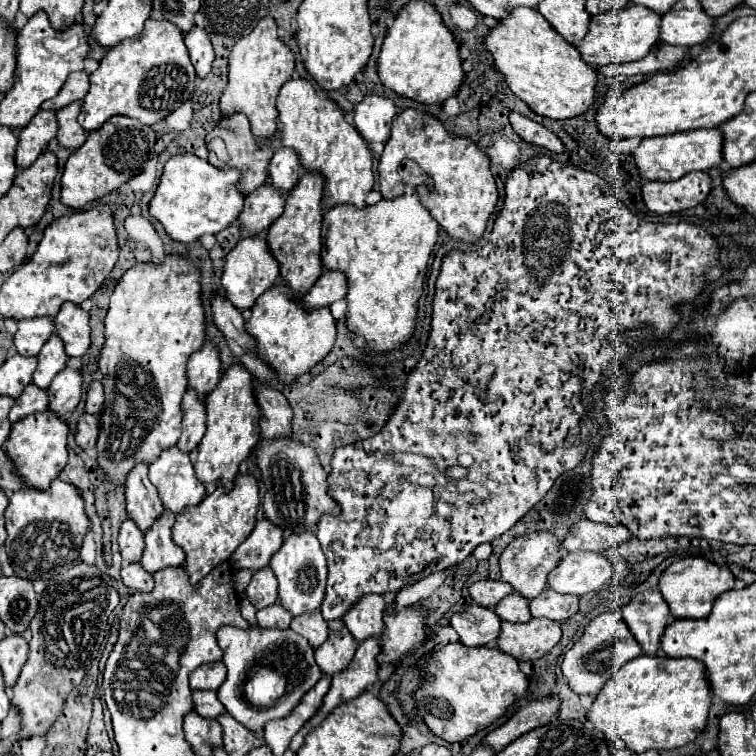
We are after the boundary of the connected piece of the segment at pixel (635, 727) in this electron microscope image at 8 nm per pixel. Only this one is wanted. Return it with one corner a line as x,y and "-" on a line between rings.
640,655
622,665
594,699
588,719
608,739
620,739
634,753
676,749
694,741
706,727
710,711
710,683
698,659

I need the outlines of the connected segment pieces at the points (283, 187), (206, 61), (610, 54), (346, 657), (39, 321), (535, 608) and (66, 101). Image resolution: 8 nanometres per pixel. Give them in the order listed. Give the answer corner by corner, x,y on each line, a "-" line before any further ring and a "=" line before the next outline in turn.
280,147
274,153
268,171
270,171
270,183
282,193
288,193
306,173
300,163
300,155
296,155
292,147
=
192,27
192,31
188,31
184,35
184,43
190,51
190,59
192,59
192,65
196,67
196,73
198,77
206,77
210,73
210,67
212,67
212,61
214,61
214,47
210,43
210,37
204,29
200,27
=
628,5
618,11
608,11
594,15
590,21
590,31
578,43
578,49
584,57
584,61
592,67
604,67
610,63
628,63
628,61
638,61
648,55
648,51
660,41
660,23
662,15
642,7
642,5
=
340,619
328,623
328,627
330,627
330,637
322,647
316,649
316,663
324,675
334,677
338,671
348,669
358,643
350,635
350,631
346,631
346,625
=
34,317
18,321
18,331
14,335
14,345
20,355
38,355
42,345
54,333
52,317
=
544,589
538,597
530,601
532,617
546,617
552,621
566,621
578,611
578,597
576,595
562,595
554,589
=
78,71
78,75
70,75
70,79
64,83
62,91
54,99
48,99
46,103
42,103
42,109
58,111
60,107
70,105
72,101
84,99
86,93
88,93
88,75
86,71

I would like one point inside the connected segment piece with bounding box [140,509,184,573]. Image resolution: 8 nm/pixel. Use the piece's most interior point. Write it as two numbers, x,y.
161,551

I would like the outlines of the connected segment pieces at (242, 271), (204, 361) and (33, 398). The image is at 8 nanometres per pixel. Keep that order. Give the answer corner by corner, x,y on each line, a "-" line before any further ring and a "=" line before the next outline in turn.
258,233
258,235
248,235
242,237
236,247
226,255
226,265
224,265
224,273
222,273
222,287
228,293
228,299
238,307
238,309
250,309
254,305
254,301
268,291
276,279
280,277
280,263
274,259
268,243
266,243
266,235
=
206,341
202,349
194,351
188,361
188,387
196,389
200,395
208,395
220,381
222,367
218,347
=
30,383
24,393
16,399
12,411
10,411
10,421
16,423
18,419
38,413
38,411
46,411
48,409
48,389
40,389
38,385

